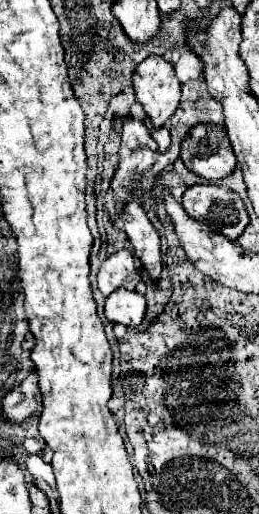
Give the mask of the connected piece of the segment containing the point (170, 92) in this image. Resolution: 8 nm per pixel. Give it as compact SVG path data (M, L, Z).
M147 57L141 61L133 73L133 87L137 101L155 127L165 125L179 107L181 83L173 65L163 57Z

